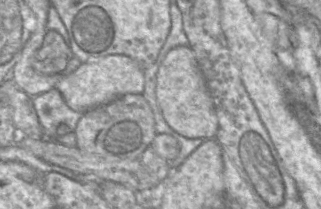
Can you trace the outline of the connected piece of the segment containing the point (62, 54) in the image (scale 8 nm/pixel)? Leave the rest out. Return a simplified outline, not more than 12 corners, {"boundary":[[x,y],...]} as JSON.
{"boundary":[[48,30],[33,57],[41,74],[62,73],[74,56],[55,30]]}

